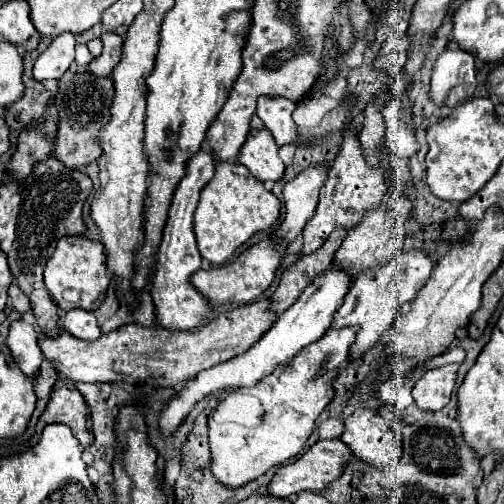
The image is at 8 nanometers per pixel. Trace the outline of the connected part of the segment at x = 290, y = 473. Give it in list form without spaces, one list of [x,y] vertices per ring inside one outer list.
[[[320,440],[310,446],[296,462],[288,462],[286,466],[278,468],[274,478],[268,484],[268,494],[274,498],[290,498],[292,494],[312,490],[312,488],[326,488],[332,480],[342,474],[342,468],[352,452],[342,440]]]

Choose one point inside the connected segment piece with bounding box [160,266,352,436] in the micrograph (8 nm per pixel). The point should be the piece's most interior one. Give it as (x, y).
(310, 316)

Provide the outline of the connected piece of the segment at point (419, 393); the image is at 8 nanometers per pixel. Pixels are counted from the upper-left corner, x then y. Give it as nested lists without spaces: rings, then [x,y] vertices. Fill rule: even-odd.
[[[446,364],[428,370],[412,388],[412,398],[422,410],[440,410],[450,402],[450,394],[456,384],[458,364]]]

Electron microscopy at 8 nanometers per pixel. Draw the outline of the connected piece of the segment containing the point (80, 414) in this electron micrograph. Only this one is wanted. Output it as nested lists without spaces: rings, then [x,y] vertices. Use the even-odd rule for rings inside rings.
[[[64,380],[56,382],[50,402],[44,414],[40,416],[36,430],[40,432],[40,424],[54,424],[54,422],[70,426],[82,448],[88,448],[94,442],[94,436],[90,432],[88,404],[78,390],[68,390]]]

